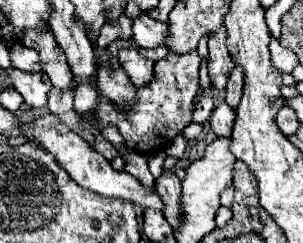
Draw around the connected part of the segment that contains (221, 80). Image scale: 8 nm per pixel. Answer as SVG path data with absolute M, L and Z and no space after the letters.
M218 29L216 33L212 33L210 41L208 41L208 49L210 49L210 63L208 63L208 71L210 71L210 81L212 81L212 89L222 93L226 87L226 81L230 77L230 71L234 69L232 59L228 55L226 49L226 29Z

